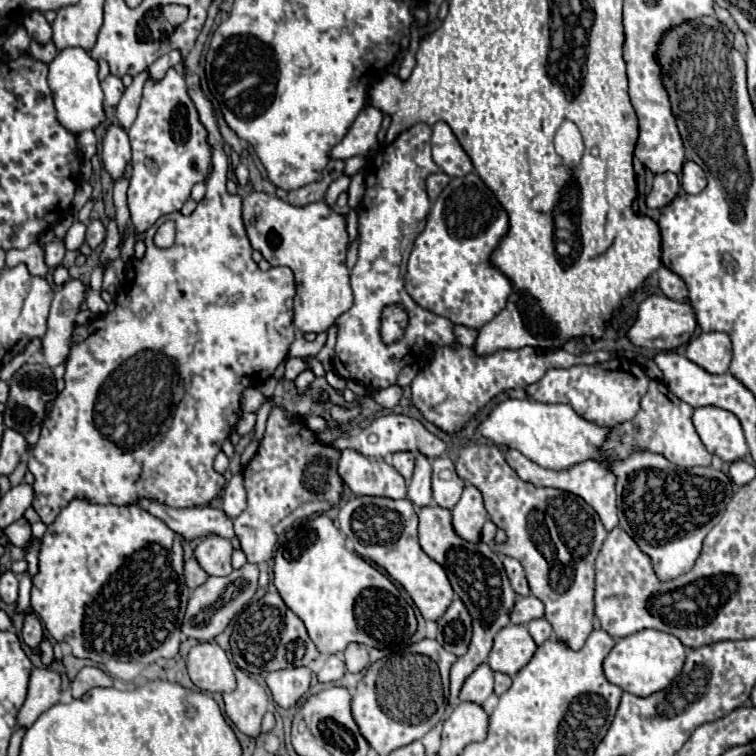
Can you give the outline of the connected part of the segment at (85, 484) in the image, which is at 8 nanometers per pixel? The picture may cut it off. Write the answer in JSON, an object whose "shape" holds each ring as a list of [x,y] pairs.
{"shape":[[[190,92],[200,120],[208,130],[208,142],[212,146],[212,174],[206,180],[206,196],[198,202],[198,208],[190,216],[182,214],[168,214],[164,218],[172,218],[176,222],[178,234],[176,242],[168,250],[160,250],[152,244],[152,228],[146,230],[144,242],[146,242],[146,254],[142,260],[132,260],[126,270],[126,292],[132,292],[132,296],[126,296],[126,306],[118,304],[112,312],[92,320],[86,326],[76,326],[72,334],[72,346],[68,354],[66,374],[64,374],[64,390],[58,394],[52,412],[44,418],[40,426],[40,440],[36,448],[30,452],[28,458],[28,470],[34,474],[34,504],[32,508],[38,512],[40,520],[48,526],[56,520],[60,510],[72,500],[72,498],[88,498],[96,504],[136,504],[138,500],[156,500],[160,504],[166,504],[170,508],[192,508],[192,506],[206,506],[210,500],[214,500],[222,488],[224,488],[224,476],[214,470],[214,458],[220,452],[222,442],[230,436],[236,422],[240,420],[240,394],[254,384],[262,384],[262,370],[264,380],[268,380],[280,362],[288,358],[288,348],[296,336],[294,330],[294,310],[292,300],[296,294],[294,274],[290,268],[270,268],[268,272],[262,272],[256,262],[252,260],[252,246],[246,238],[244,224],[242,224],[242,198],[238,194],[228,194],[226,190],[226,172],[228,172],[228,158],[222,150],[222,136],[218,132],[214,112],[206,96],[198,92]]]}

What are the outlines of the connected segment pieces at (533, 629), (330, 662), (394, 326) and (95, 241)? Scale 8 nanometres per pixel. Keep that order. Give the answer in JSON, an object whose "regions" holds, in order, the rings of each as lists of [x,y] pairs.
{"regions":[[[[544,618],[532,620],[532,622],[528,624],[528,630],[530,630],[532,640],[534,640],[538,646],[540,646],[540,644],[544,644],[544,642],[552,636],[552,626],[550,626],[550,622],[548,622],[548,620],[544,620]]],[[[330,656],[324,664],[324,668],[318,672],[320,682],[336,682],[346,674],[346,664],[342,656]]],[[[388,306],[382,314],[382,340],[386,344],[392,344],[394,340],[400,340],[406,324],[408,324],[406,312],[400,306]]],[[[90,220],[88,224],[88,232],[86,232],[86,242],[90,244],[90,248],[98,248],[106,238],[106,228],[102,226],[100,220]]]]}

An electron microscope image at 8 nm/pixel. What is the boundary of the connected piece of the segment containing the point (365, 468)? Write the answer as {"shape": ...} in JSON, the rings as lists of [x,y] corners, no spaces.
{"shape":[[[342,450],[338,472],[344,482],[348,478],[348,488],[356,496],[406,496],[406,482],[394,466],[384,460],[368,460],[356,450]]]}

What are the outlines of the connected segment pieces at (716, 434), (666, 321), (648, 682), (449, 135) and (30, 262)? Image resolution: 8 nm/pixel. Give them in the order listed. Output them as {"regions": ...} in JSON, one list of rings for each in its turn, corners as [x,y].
{"regions":[[[[716,406],[696,408],[694,426],[706,450],[720,460],[736,462],[748,454],[740,420],[732,412]]],[[[648,296],[636,312],[634,324],[626,330],[626,338],[646,350],[674,350],[680,344],[686,344],[696,330],[696,314],[690,304],[676,302],[666,296]]],[[[640,630],[628,638],[616,640],[610,654],[604,658],[604,674],[608,682],[620,686],[624,692],[646,698],[658,690],[664,690],[682,670],[686,660],[686,648],[672,634],[660,630]]],[[[436,122],[432,126],[432,158],[448,176],[464,176],[472,172],[468,154],[446,122]]],[[[34,242],[26,250],[8,250],[6,252],[6,266],[14,268],[18,264],[26,264],[30,274],[36,274],[42,278],[48,272],[48,266],[44,266],[44,250],[40,248],[38,242]]]]}

